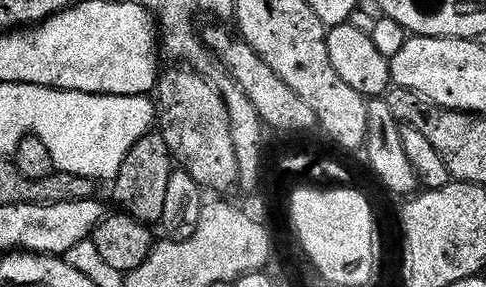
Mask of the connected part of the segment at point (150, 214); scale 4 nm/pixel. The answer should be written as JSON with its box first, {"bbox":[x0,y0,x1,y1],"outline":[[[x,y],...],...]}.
{"bbox":[112,131,175,227],"outline":[[[151,131],[127,151],[123,167],[119,167],[117,176],[112,178],[113,197],[117,200],[116,208],[134,217],[139,223],[150,227],[156,226],[163,219],[163,202],[167,200],[167,187],[171,175],[175,172],[173,153],[167,147],[160,131]]]}

